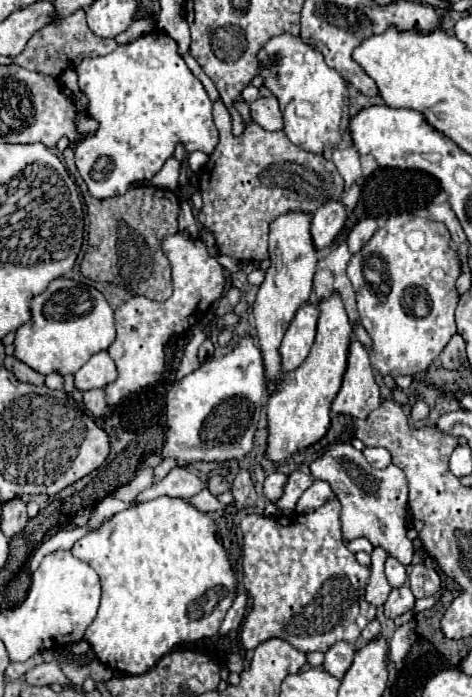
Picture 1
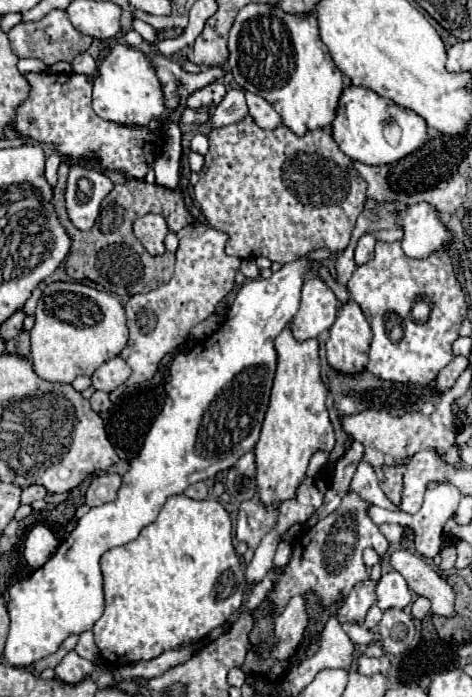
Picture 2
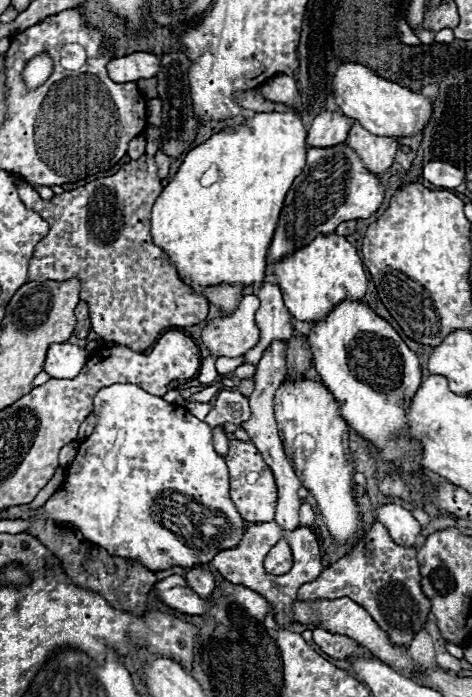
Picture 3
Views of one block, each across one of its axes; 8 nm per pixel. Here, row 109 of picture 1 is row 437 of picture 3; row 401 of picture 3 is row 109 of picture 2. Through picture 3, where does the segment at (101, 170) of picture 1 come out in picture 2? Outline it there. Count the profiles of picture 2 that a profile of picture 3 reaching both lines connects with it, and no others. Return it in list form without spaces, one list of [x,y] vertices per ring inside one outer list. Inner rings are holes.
[[[114,46],[108,58],[98,66],[92,106],[96,112],[118,112],[120,124],[146,124],[150,122],[150,118],[166,118],[160,82],[148,62],[148,56],[130,46]]]

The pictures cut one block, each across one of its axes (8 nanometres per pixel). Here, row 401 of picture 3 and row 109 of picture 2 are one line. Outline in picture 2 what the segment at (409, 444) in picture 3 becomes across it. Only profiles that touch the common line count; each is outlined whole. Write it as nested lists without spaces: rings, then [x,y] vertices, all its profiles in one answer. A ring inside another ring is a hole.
[[[346,86],[342,90],[336,118],[332,122],[332,136],[338,148],[352,160],[382,166],[398,162],[406,154],[418,150],[426,142],[426,122],[412,110],[396,102],[382,100],[374,90],[364,86]]]

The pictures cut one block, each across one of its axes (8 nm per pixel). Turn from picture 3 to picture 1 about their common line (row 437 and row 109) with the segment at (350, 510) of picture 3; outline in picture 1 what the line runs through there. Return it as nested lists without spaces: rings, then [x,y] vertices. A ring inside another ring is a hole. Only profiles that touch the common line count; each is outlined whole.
[[[288,32],[270,38],[258,52],[258,76],[264,78],[264,86],[278,98],[284,116],[284,134],[290,138],[292,144],[316,154],[322,154],[328,148],[336,148],[342,134],[348,130],[348,120],[350,120],[348,84],[334,68],[330,68],[324,62],[324,56],[312,44]]]

